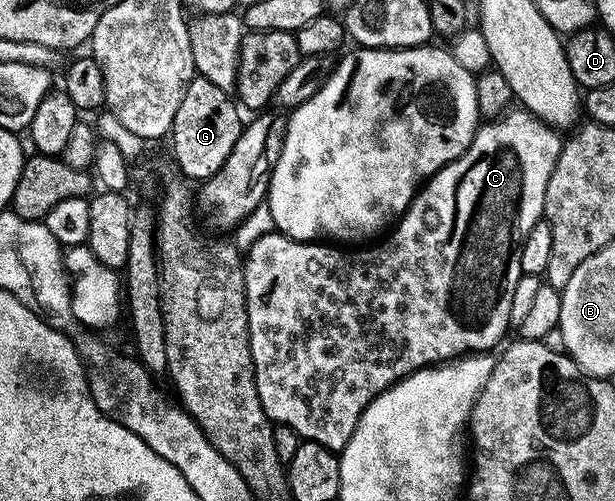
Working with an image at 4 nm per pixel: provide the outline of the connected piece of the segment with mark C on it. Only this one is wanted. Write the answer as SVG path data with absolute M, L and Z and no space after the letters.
M511 108L505 114L487 121L485 124L479 125L478 130L474 133L474 139L470 142L470 147L461 154L454 162L449 162L444 168L440 168L433 174L430 179L419 189L414 195L414 201L410 203L405 214L397 219L396 225L393 227L394 235L387 240L383 246L374 246L371 250L362 250L359 254L345 254L342 249L334 244L319 244L317 241L300 242L297 238L290 238L281 232L273 232L274 234L262 234L250 246L250 251L247 249L244 254L244 288L246 289L246 311L248 312L248 332L250 333L250 347L252 348L252 364L254 365L254 375L256 376L256 392L260 392L260 404L264 408L264 412L270 421L280 425L292 428L298 433L299 439L319 442L324 448L335 452L342 452L346 445L351 445L352 439L355 437L358 429L358 421L360 416L368 409L371 409L373 400L377 394L385 395L390 387L395 382L399 382L401 378L407 378L409 374L414 374L418 370L425 370L427 366L435 364L446 364L451 360L457 360L463 356L473 356L479 352L490 352L490 349L501 340L506 334L506 329L511 329L510 313L512 312L512 296L516 293L517 282L523 276L520 268L520 251L524 240L528 236L528 232L532 232L532 228L537 222L543 221L544 211L546 208L546 185L552 176L552 168L556 164L556 160L560 156L564 145L564 138L555 127L546 125L541 122L536 115L530 113L525 108Z

